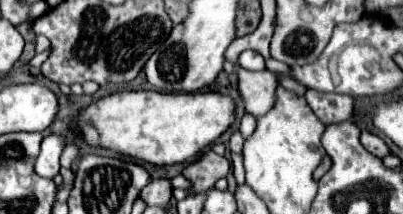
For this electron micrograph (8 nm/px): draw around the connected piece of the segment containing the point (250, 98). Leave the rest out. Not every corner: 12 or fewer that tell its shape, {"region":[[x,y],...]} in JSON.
{"region":[[238,64],[238,92],[254,116],[274,104],[278,86],[268,70],[244,70]]}

